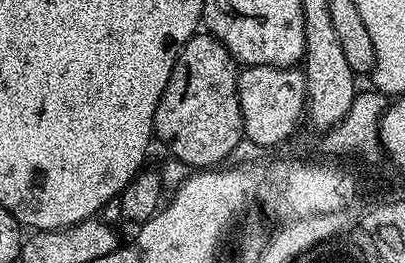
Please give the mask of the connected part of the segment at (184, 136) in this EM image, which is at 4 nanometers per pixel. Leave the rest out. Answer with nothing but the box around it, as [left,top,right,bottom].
[153,31,245,170]

